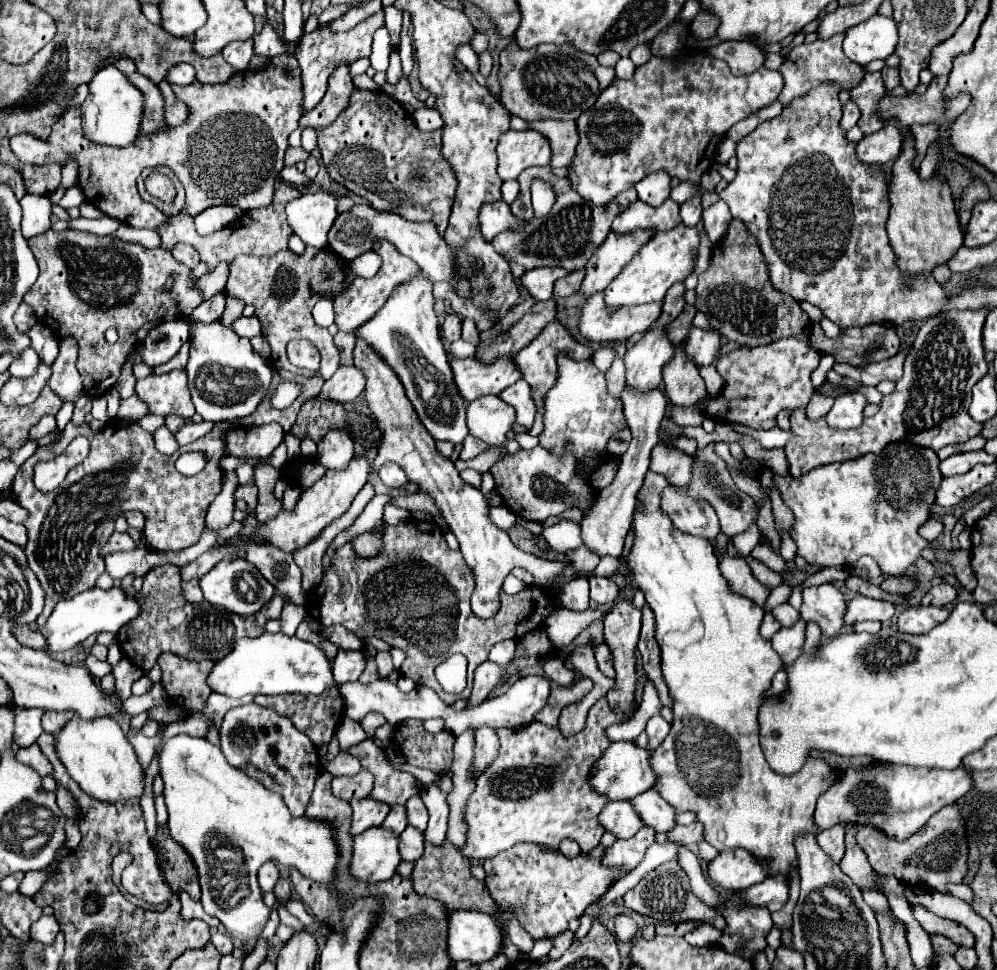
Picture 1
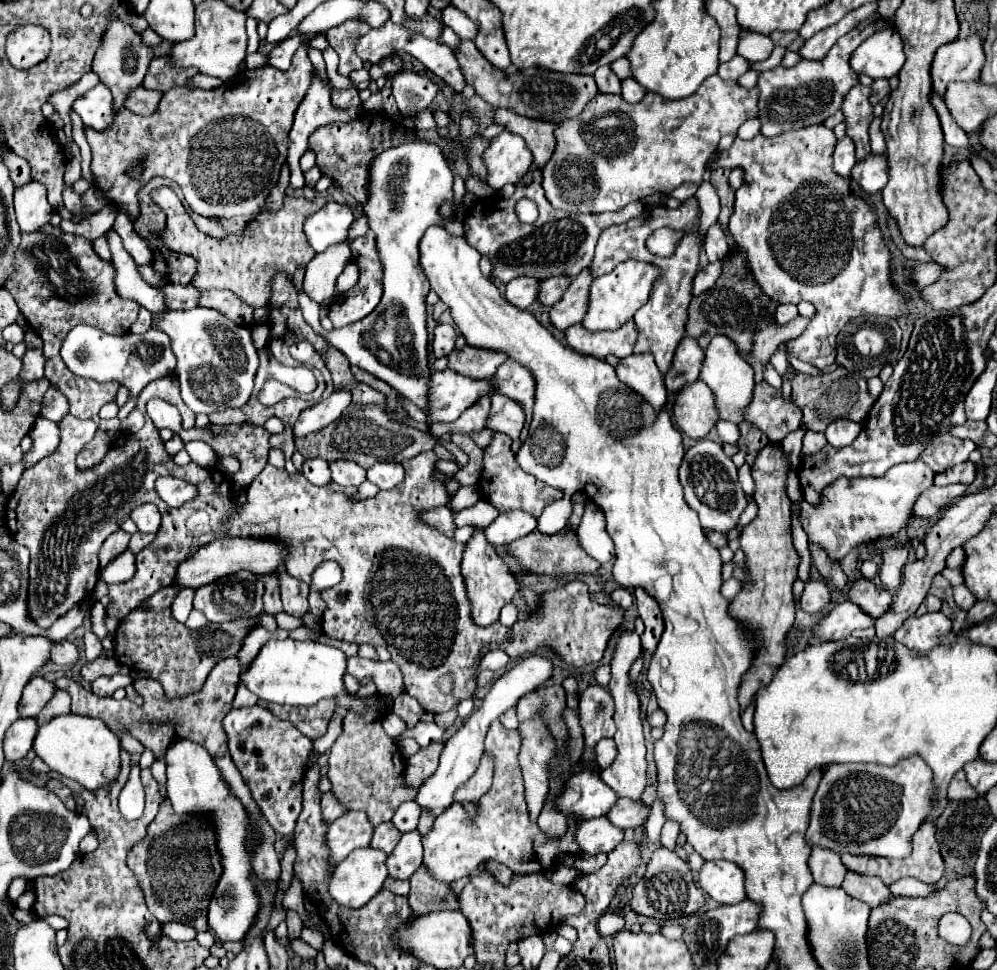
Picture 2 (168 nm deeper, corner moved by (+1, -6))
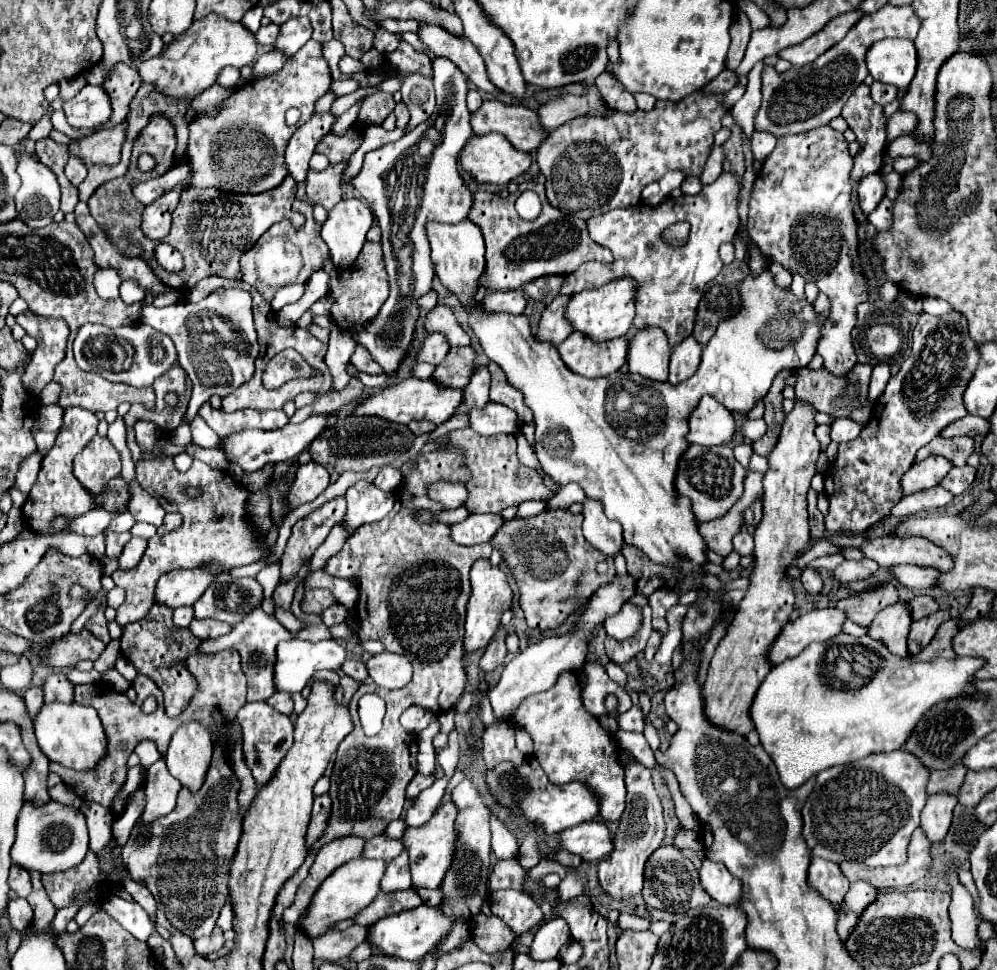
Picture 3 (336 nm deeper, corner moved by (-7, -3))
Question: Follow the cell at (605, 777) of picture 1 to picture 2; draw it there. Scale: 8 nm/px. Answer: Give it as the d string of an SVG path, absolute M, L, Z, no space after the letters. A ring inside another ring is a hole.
M582 770L566 782L564 794L558 798L558 808L578 818L598 818L618 802L618 794L600 778L600 772Z

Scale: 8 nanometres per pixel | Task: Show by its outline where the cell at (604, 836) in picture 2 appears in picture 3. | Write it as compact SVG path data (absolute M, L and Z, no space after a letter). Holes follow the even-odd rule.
M586 821L576 827L560 831L556 837L558 837L558 843L562 849L566 849L568 853L580 855L584 861L598 861L598 859L604 859L612 853L612 835L610 835L610 829L606 827L604 821Z

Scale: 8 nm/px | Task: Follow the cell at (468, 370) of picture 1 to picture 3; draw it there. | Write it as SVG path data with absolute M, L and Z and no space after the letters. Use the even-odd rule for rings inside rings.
M408 377L408 379L402 379L394 387L386 387L382 391L376 391L374 395L362 399L356 405L356 409L352 411L352 415L374 415L374 417L390 419L392 423L402 423L402 425L406 425L410 421L426 419L426 421L432 421L434 425L440 425L454 415L454 411L460 403L462 403L462 391L460 389L440 387L432 379L420 381L416 377Z

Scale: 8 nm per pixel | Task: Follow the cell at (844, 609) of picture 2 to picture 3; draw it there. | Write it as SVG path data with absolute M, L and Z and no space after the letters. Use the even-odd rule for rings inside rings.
M836 607L814 609L798 619L786 623L776 641L768 649L768 663L774 667L788 657L796 657L812 641L828 641L834 635L842 633L842 623L846 621L844 613Z

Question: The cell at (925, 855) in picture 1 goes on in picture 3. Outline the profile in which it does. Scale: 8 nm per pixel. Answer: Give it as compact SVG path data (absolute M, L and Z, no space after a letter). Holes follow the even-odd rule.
M918 827L908 845L908 861L898 867L866 867L864 863L840 863L842 873L850 881L866 881L876 889L908 887L922 879L930 869L930 841Z

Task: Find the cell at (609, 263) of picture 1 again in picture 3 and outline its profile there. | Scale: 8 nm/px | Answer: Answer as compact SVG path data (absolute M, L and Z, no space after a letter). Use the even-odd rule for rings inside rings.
M558 295L542 313L540 323L538 323L538 331L536 331L536 339L540 341L548 341L552 345L560 345L570 333L572 327L568 325L568 321L564 319L564 309L568 305L570 297L562 297Z

